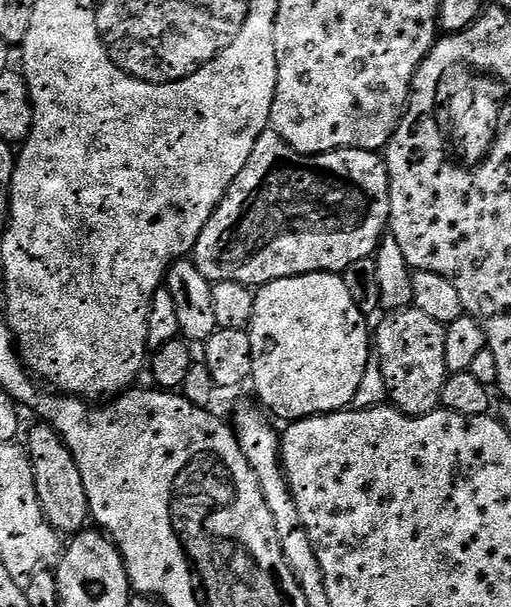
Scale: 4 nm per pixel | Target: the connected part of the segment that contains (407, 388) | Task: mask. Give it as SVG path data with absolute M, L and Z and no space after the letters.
M415 308L394 310L375 326L375 351L380 357L383 377L389 389L388 401L396 409L418 418L438 409L443 384L449 379L445 327Z

